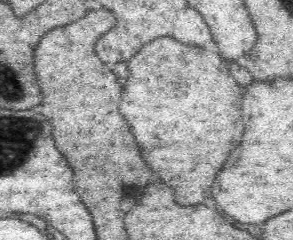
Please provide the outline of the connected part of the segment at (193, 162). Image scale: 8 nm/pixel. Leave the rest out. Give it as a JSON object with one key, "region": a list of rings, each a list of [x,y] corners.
{"region":[[[159,37],[147,43],[129,61],[129,77],[123,89],[119,109],[133,127],[137,143],[141,147],[147,165],[159,173],[159,177],[177,193],[179,205],[197,205],[211,195],[211,185],[217,173],[223,169],[229,153],[239,145],[243,137],[241,127],[241,95],[245,87],[237,85],[229,75],[227,65],[217,53],[201,47],[187,47],[171,37]]]}

